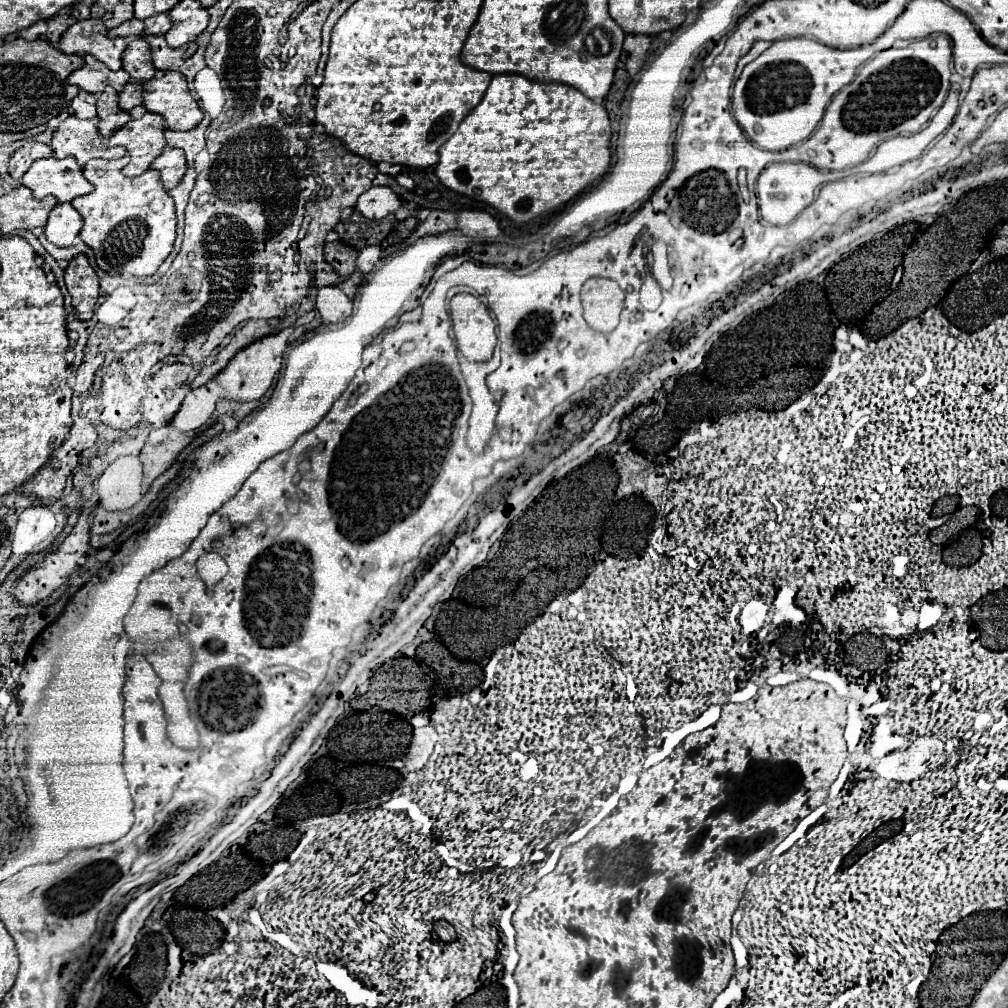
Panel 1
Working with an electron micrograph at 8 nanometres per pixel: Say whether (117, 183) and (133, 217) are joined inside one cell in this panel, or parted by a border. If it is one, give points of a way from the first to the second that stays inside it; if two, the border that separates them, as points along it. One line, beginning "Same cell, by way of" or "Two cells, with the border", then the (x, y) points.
Same cell, by way of (124, 196)

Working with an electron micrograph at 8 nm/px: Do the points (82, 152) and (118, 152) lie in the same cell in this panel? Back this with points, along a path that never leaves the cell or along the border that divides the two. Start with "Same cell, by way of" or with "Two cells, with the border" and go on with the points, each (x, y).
Same cell, by way of (82, 153)

